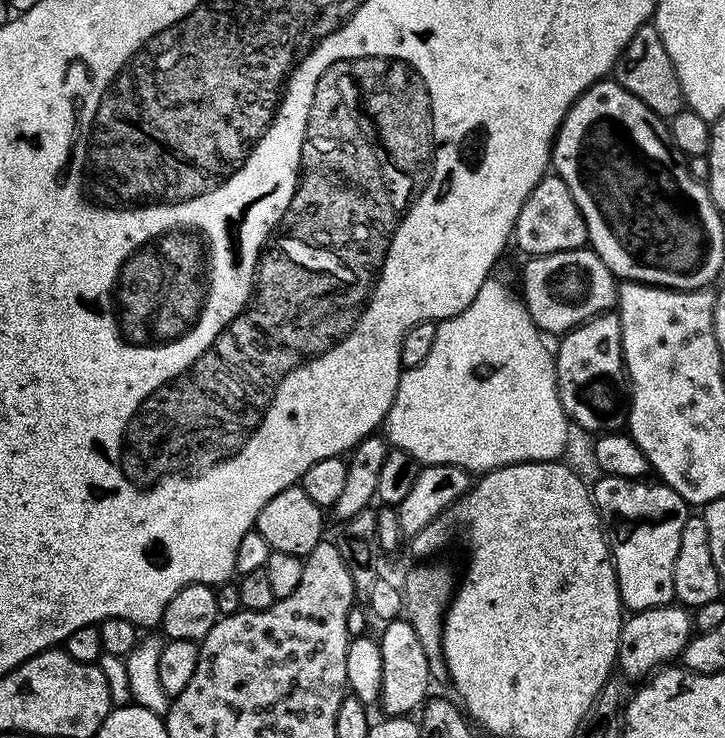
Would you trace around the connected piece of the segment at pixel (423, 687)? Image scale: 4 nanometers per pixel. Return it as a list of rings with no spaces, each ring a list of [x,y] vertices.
[[[407,618],[387,621],[379,629],[378,639],[382,650],[382,690],[379,707],[384,707],[383,715],[408,716],[419,709],[429,699],[428,684],[432,680],[426,654],[418,642],[418,634]]]

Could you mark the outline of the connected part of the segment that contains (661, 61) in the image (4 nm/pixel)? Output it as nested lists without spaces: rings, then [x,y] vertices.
[[[655,23],[642,25],[634,34],[634,38],[630,38],[630,42],[621,50],[616,60],[614,79],[626,90],[630,90],[630,94],[634,94],[638,102],[650,106],[656,116],[670,118],[685,111],[682,86],[678,82],[674,62],[670,62],[670,54],[666,54],[666,46],[662,46]]]

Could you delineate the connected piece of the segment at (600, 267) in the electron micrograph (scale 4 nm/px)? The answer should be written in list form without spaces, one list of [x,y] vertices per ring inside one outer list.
[[[591,247],[575,248],[558,254],[533,256],[525,259],[524,293],[522,299],[528,313],[541,333],[571,332],[601,312],[607,312],[617,303],[618,280],[611,270],[598,258]]]

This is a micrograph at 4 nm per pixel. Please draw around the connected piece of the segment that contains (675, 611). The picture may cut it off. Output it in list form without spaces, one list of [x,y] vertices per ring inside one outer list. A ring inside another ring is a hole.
[[[679,603],[663,604],[632,612],[620,626],[616,664],[628,676],[647,677],[665,667],[683,653],[688,641],[694,635],[694,616],[687,607]]]

